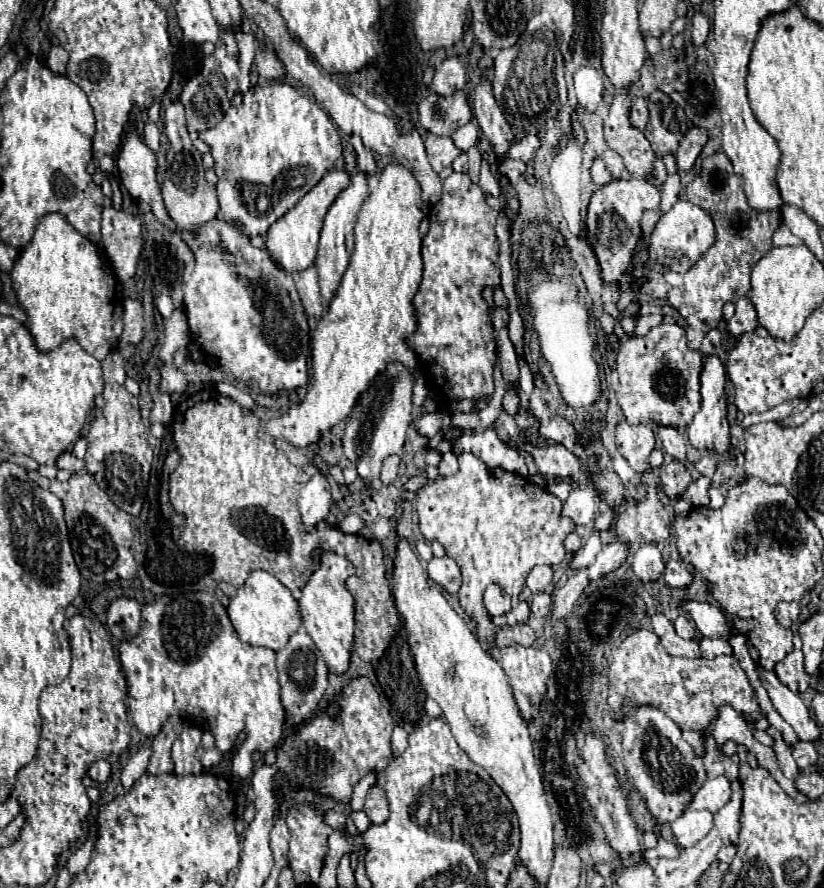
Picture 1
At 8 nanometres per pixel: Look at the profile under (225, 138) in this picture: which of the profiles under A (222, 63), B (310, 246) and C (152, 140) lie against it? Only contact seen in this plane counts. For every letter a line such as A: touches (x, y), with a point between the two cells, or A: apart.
A: touches (216, 124)
B: touches (299, 200)
C: apart

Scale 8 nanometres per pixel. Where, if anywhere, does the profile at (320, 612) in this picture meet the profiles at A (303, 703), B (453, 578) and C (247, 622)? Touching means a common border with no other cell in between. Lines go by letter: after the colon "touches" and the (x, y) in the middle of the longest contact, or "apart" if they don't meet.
A: touches (316, 647)
B: apart
C: touches (299, 612)

